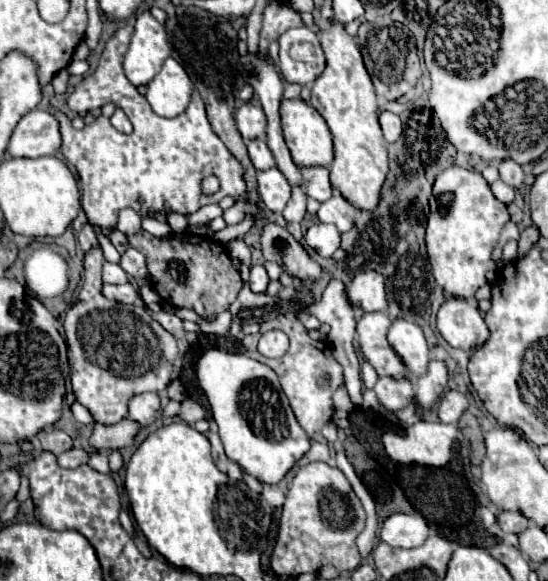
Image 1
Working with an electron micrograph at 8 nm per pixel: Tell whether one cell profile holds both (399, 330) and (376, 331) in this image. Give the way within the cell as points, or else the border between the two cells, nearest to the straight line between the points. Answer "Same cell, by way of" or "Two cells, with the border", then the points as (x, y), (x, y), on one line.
Two cells, with the border (392, 319), (391, 325), (387, 330), (388, 343), (402, 358), (402, 361), (411, 373), (411, 377)

